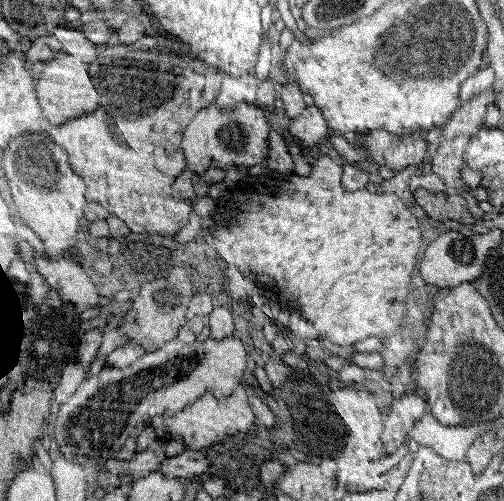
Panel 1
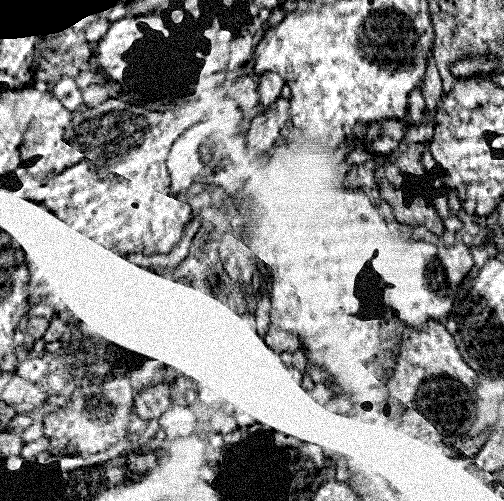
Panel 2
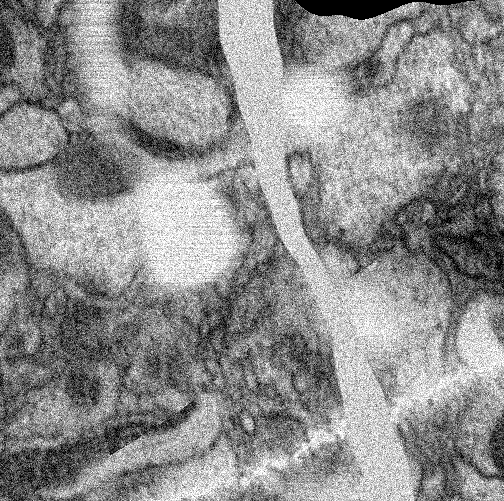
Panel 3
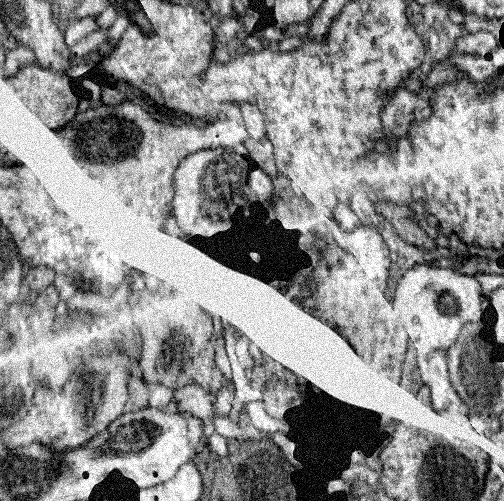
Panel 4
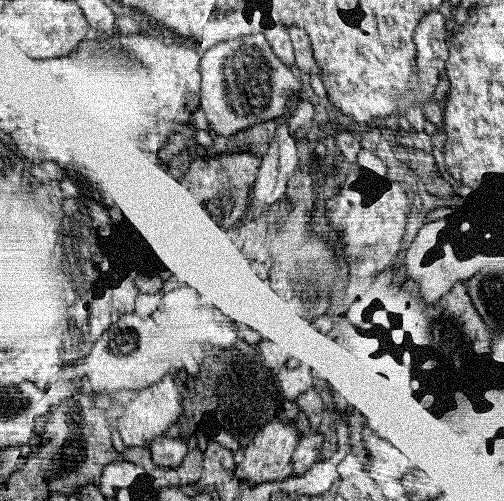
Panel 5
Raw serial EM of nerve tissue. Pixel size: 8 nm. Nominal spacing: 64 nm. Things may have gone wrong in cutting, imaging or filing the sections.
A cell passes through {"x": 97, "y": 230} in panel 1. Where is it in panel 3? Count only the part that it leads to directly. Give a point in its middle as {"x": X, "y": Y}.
{"x": 43, "y": 283}

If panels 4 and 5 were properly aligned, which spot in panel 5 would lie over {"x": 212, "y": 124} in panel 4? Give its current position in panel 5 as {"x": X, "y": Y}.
{"x": 231, "y": 14}

